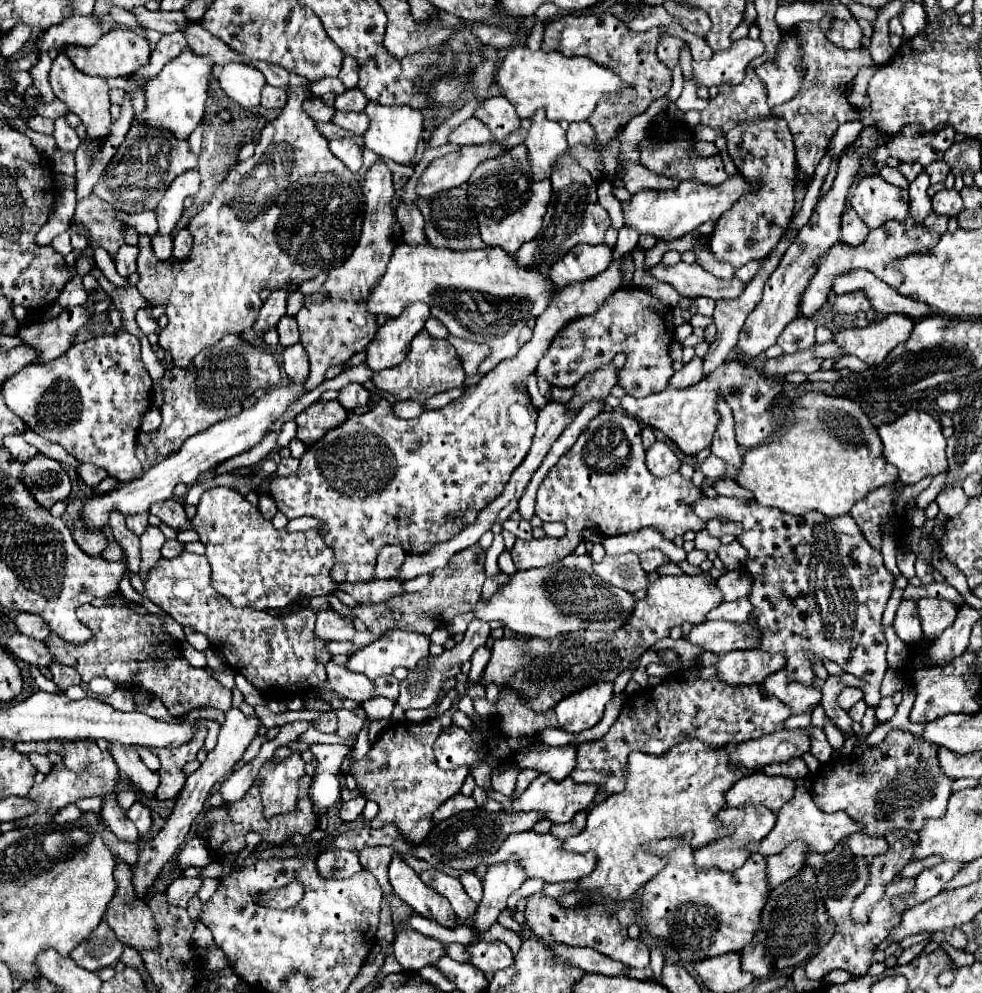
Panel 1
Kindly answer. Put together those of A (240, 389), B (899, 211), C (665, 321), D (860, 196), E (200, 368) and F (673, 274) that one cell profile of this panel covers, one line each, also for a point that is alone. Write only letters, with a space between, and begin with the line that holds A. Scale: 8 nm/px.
A E
B D
C
F

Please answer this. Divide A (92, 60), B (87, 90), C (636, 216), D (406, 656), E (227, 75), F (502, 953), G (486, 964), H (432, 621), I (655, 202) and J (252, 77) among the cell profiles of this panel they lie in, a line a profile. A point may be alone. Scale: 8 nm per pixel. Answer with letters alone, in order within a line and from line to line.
A
B
C I
D
E J
F G
H

